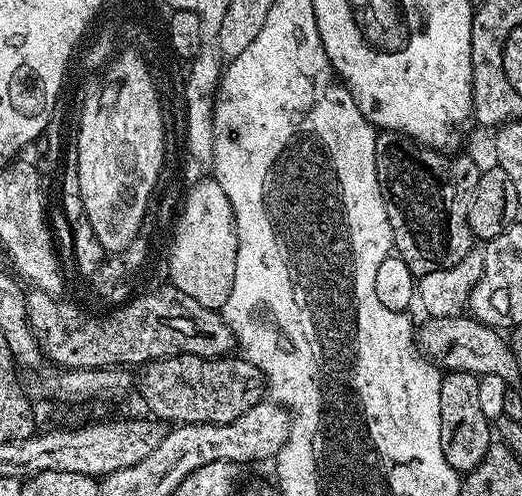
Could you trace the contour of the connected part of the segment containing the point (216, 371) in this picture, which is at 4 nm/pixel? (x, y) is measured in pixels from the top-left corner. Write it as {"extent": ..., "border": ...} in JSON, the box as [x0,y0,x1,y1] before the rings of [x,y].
{"extent":[137,355,265,425],"border":[[[174,355],[168,359],[154,359],[142,368],[143,376],[138,376],[137,391],[143,394],[152,416],[170,421],[175,425],[184,423],[212,423],[225,425],[237,421],[243,413],[253,409],[265,395],[265,380],[261,369],[257,369],[249,360],[242,357],[224,357],[221,359],[202,359],[196,355]]]}

